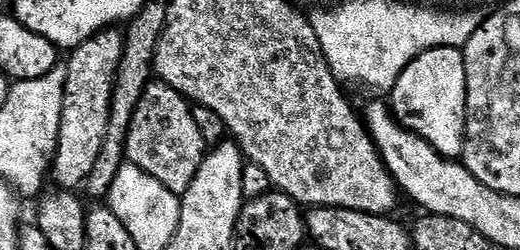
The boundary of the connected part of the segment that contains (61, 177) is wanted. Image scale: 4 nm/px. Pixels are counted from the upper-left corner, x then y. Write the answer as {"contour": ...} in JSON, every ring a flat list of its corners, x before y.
{"contour":[[119,28,97,32,70,51,68,58,71,59,65,62,67,75,61,104,61,124,55,156,51,159,49,171,50,181,58,189,78,191,86,183,89,172,93,172,93,164,101,154,101,144,104,143,105,128,109,120,113,84,121,62,123,36,124,31]]}

